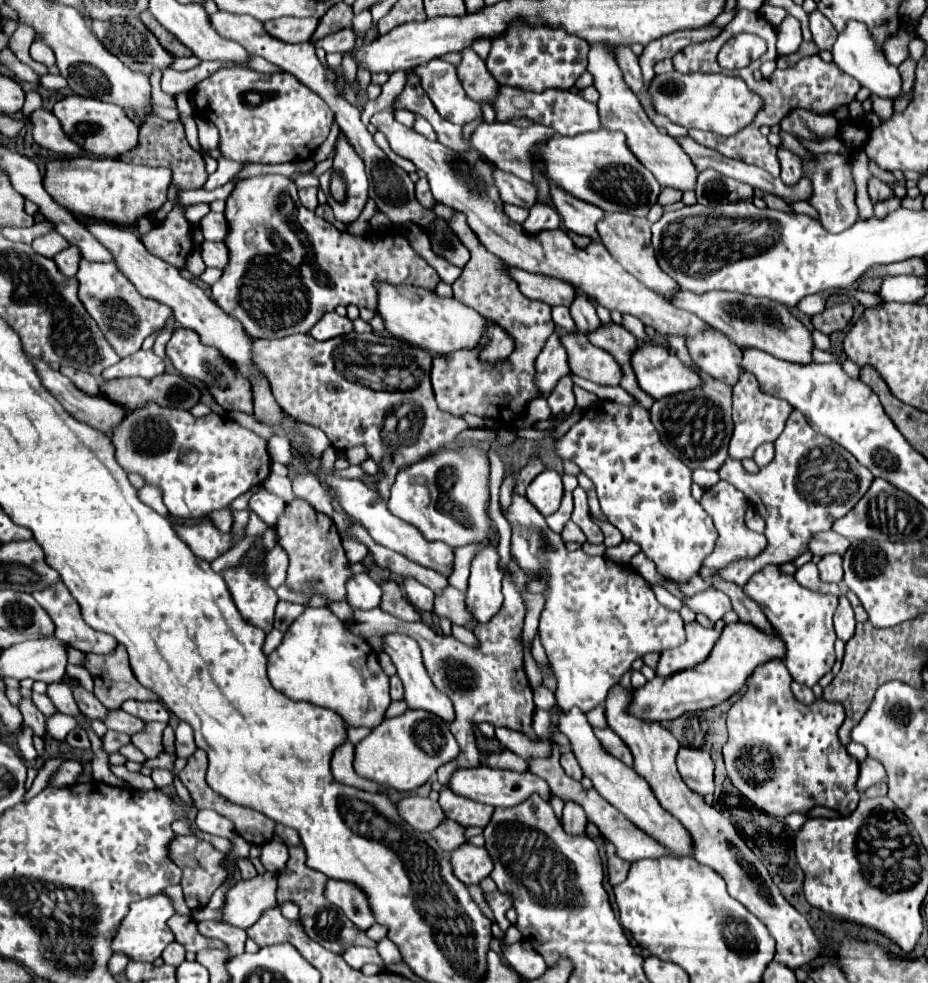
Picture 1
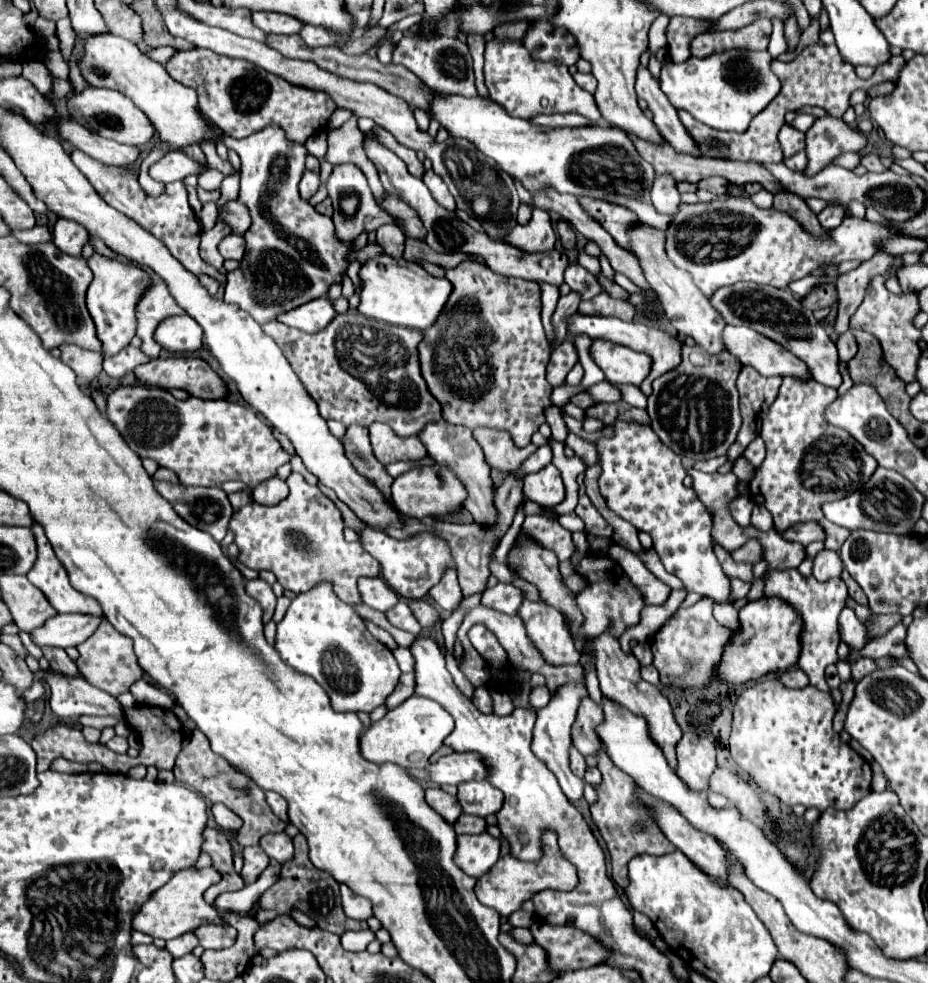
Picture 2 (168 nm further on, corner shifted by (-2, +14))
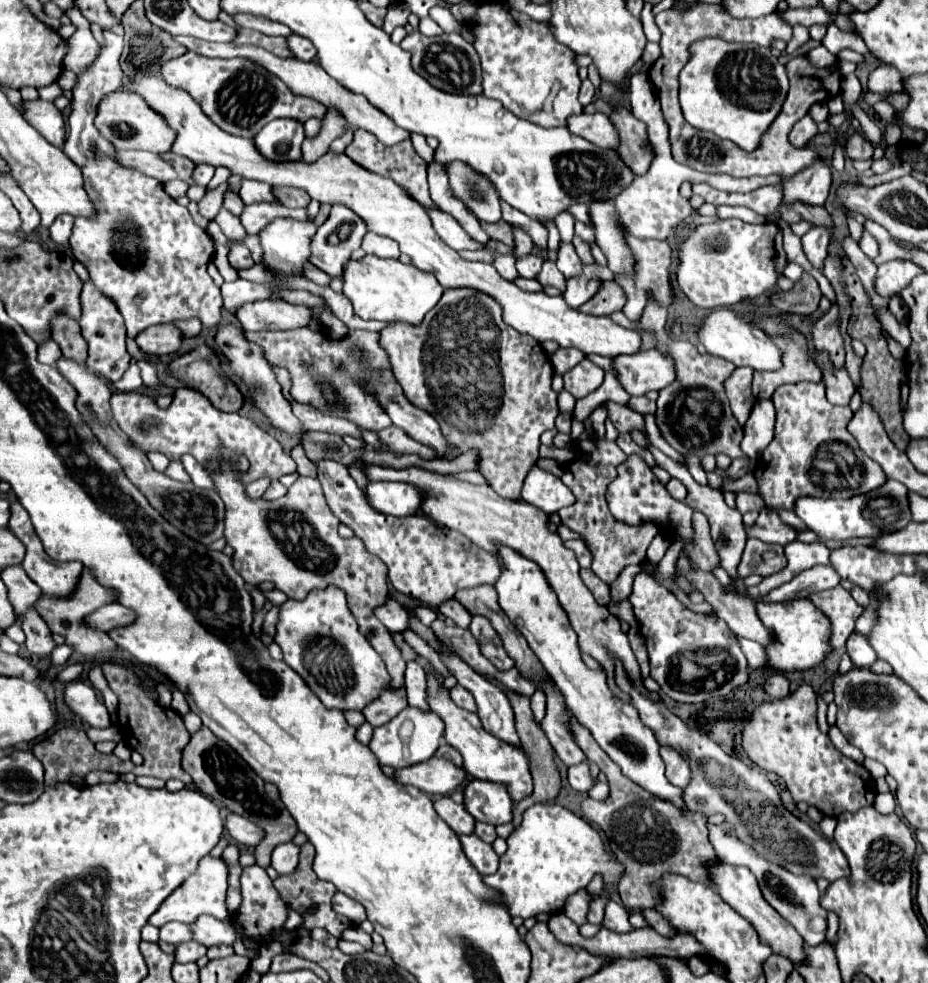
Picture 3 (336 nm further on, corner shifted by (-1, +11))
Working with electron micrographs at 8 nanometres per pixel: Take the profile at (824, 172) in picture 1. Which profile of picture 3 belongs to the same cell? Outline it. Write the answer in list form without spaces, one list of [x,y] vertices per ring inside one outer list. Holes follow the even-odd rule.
[[[811,228],[803,238],[803,252],[807,260],[813,264],[813,268],[823,270],[823,262],[827,258],[827,244],[831,234],[825,232],[825,228]]]

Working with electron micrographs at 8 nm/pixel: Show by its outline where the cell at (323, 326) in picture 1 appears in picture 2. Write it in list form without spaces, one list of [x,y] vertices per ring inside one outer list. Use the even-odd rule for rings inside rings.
[[[320,297],[316,301],[310,301],[308,305],[302,305],[300,309],[294,309],[292,313],[284,313],[284,317],[278,317],[278,321],[306,333],[316,333],[324,329],[334,317],[336,309],[332,301],[328,297]]]

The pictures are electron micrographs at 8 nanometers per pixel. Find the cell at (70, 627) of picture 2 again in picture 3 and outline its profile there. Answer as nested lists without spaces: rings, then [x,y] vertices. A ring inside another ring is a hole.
[[[113,602],[113,604],[101,606],[97,612],[93,612],[87,618],[87,624],[93,628],[99,628],[103,632],[109,632],[113,628],[121,628],[125,624],[131,624],[135,618],[137,618],[137,614],[131,608],[125,608],[123,604]]]

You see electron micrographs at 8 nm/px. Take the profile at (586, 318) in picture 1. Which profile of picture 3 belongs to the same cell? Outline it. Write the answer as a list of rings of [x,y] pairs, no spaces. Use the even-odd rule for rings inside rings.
[[[561,242],[559,244],[559,256],[557,256],[557,268],[565,274],[565,278],[575,276],[575,272],[579,272],[581,268],[581,258],[577,256],[573,244],[569,242]]]

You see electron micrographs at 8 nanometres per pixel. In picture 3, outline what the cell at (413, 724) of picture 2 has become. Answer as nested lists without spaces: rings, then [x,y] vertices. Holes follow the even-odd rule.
[[[407,706],[393,720],[375,728],[369,748],[377,756],[379,764],[385,764],[391,768],[403,768],[407,764],[419,764],[423,760],[429,760],[439,748],[441,734],[443,734],[443,720],[439,720],[435,712],[421,712],[419,708]]]

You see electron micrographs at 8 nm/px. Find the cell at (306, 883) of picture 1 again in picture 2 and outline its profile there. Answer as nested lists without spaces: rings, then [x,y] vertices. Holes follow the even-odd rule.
[[[298,833],[294,837],[294,849],[296,849],[294,857],[290,861],[282,863],[282,871],[280,871],[278,881],[270,889],[266,889],[264,895],[260,897],[260,911],[256,913],[256,921],[258,923],[260,921],[270,921],[274,915],[290,913],[292,907],[298,907],[308,917],[312,917],[320,929],[328,929],[330,933],[336,933],[336,935],[342,935],[348,929],[352,929],[352,931],[368,929],[366,921],[354,921],[354,919],[346,917],[346,913],[342,909],[342,903],[338,899],[338,893],[340,893],[338,891],[338,881],[330,873],[324,873],[310,863],[308,843],[306,843],[304,835]]]

